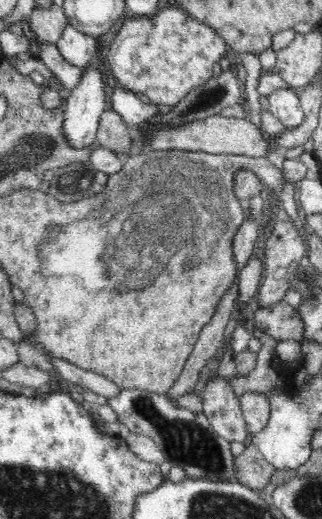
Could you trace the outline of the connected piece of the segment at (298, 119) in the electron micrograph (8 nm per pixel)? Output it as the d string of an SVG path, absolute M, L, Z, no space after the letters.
M289 86L272 92L266 98L269 102L269 111L286 128L294 128L304 122L305 114L300 104L300 97Z

